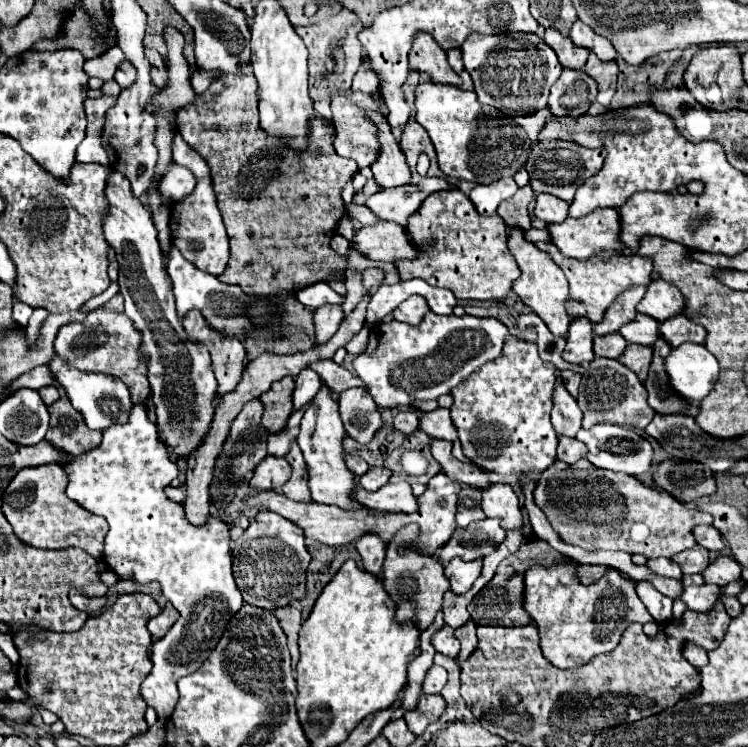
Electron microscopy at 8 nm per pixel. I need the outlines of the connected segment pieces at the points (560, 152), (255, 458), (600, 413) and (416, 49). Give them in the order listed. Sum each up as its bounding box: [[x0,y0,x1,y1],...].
[[526,141,604,201],[210,399,268,507],[576,357,654,429],[408,35,462,87]]

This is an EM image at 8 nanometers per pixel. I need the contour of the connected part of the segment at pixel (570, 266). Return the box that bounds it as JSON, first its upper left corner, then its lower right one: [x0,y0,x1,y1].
[536,243,652,323]

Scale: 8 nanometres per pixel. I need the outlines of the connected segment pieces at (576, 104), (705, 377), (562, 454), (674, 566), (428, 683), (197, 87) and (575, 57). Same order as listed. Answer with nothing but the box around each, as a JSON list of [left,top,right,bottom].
[[548,71,596,117],[664,343,718,403],[558,435,586,463],[646,557,682,579],[424,665,446,693],[192,69,214,93],[544,31,588,69]]

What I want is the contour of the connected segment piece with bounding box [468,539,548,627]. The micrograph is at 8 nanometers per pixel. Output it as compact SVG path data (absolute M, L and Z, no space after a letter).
M532 539L526 541L518 553L510 555L508 559L504 559L496 571L496 575L492 577L492 581L484 587L484 591L480 591L480 595L476 595L476 599L472 599L468 613L472 617L472 621L476 625L504 625L504 627L522 627L522 625L530 625L532 619L528 613L524 613L524 605L522 605L522 593L524 593L524 571L534 565L536 561L540 565L548 563L548 545L544 541Z

